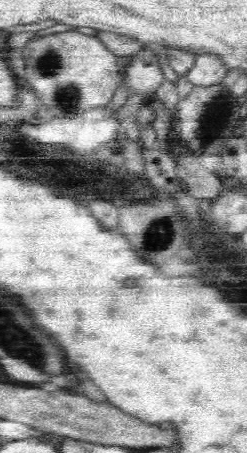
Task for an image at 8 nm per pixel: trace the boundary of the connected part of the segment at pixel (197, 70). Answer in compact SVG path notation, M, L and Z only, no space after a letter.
M203 51L186 75L193 85L215 85L227 76L227 63L223 55Z

